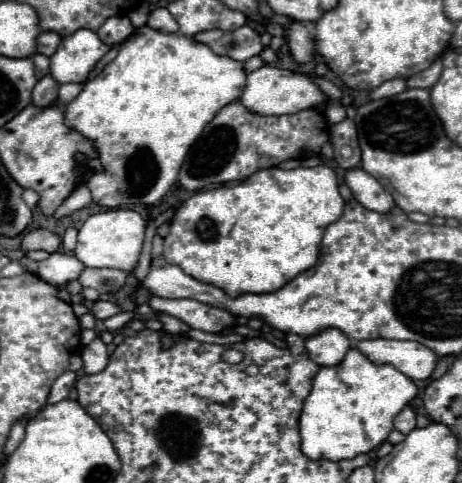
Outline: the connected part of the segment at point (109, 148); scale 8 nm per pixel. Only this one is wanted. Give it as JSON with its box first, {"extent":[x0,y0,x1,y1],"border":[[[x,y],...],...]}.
{"extent":[64,25,244,209],"border":[[[148,25],[134,29],[130,39],[120,45],[116,59],[110,61],[100,75],[86,81],[80,95],[64,107],[66,125],[96,143],[104,165],[102,173],[88,179],[92,201],[110,209],[138,203],[158,203],[176,183],[180,165],[206,123],[210,123],[222,107],[240,99],[244,87],[244,65],[226,55],[216,55],[206,43],[198,43],[180,33],[162,33]]]}

